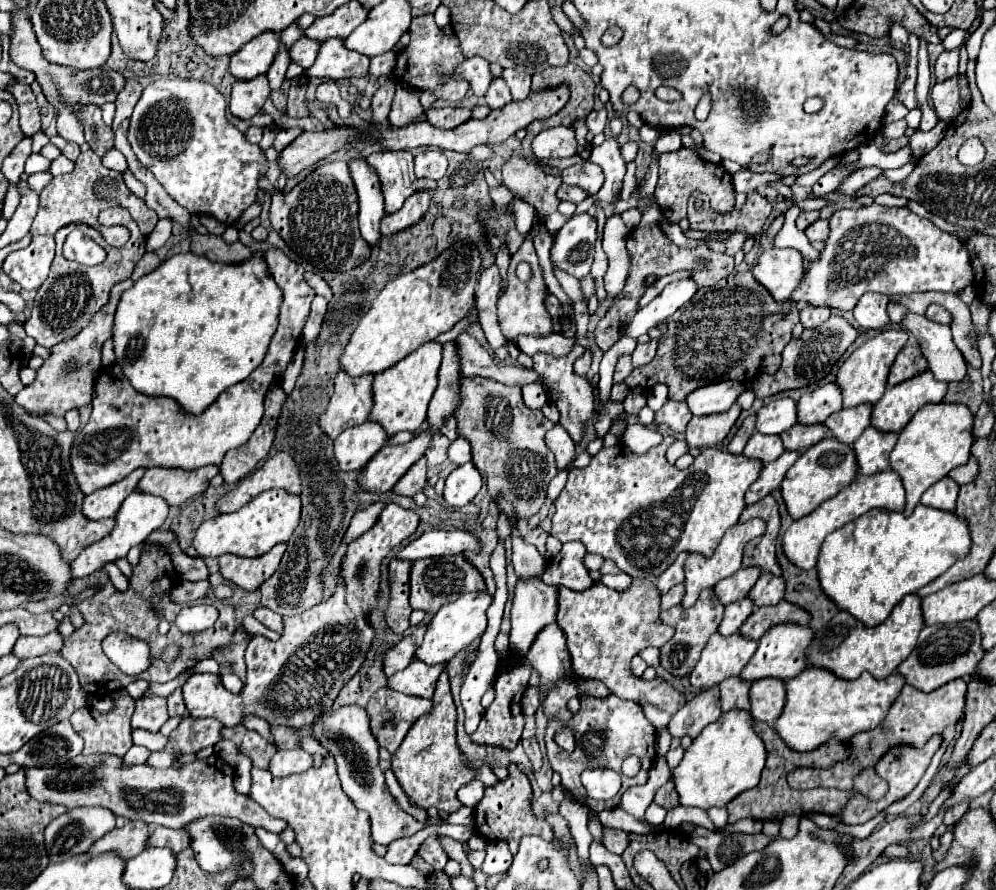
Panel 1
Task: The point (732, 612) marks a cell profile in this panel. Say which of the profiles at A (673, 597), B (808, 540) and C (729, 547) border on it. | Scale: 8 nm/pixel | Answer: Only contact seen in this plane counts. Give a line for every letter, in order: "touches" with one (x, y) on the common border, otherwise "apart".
A: apart
B: apart
C: apart

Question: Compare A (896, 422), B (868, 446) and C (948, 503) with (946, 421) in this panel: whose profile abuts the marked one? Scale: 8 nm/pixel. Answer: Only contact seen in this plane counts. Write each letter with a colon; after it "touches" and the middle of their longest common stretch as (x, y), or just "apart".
A: touches (916, 411)
B: touches (892, 449)
C: touches (931, 485)

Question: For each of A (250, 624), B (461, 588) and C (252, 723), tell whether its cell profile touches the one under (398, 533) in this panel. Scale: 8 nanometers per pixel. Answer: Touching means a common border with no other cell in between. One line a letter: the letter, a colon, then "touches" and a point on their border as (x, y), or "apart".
A: touches (267, 637)
B: apart
C: touches (257, 717)

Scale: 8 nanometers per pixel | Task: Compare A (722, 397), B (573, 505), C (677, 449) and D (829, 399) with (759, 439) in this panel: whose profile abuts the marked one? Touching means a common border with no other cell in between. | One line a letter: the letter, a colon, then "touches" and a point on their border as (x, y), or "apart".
A: apart
B: touches (752, 458)
C: apart
D: apart

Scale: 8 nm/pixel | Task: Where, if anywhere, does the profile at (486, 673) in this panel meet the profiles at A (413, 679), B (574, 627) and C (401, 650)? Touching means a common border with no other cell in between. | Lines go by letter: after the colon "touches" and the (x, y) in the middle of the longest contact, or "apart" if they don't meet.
A: apart
B: apart
C: apart

